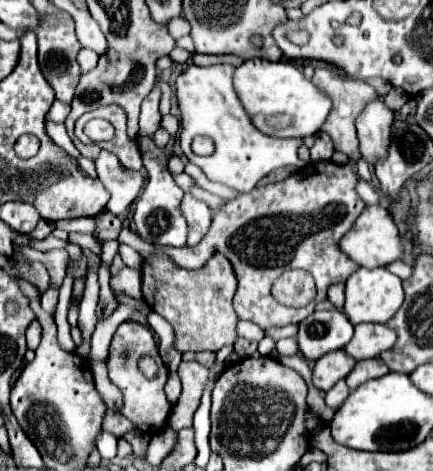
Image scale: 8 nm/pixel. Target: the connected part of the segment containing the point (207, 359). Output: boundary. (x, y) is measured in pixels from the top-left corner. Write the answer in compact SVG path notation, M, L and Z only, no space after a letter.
M209 351L187 352L187 354L182 354L182 360L201 360L203 364L207 364L206 367L209 369L215 362L215 353Z

